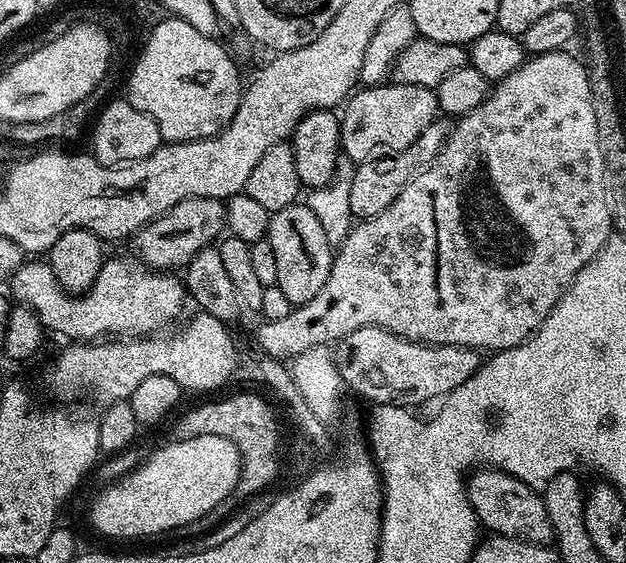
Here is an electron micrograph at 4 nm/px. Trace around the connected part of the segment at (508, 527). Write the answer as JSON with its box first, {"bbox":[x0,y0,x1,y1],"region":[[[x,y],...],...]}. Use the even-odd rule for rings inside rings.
{"bbox":[466,467,554,547],"region":[[[481,467],[468,476],[466,491],[478,524],[484,530],[489,529],[490,534],[523,540],[540,547],[554,540],[553,522],[547,514],[542,494],[518,478],[511,477],[497,468]]]}

